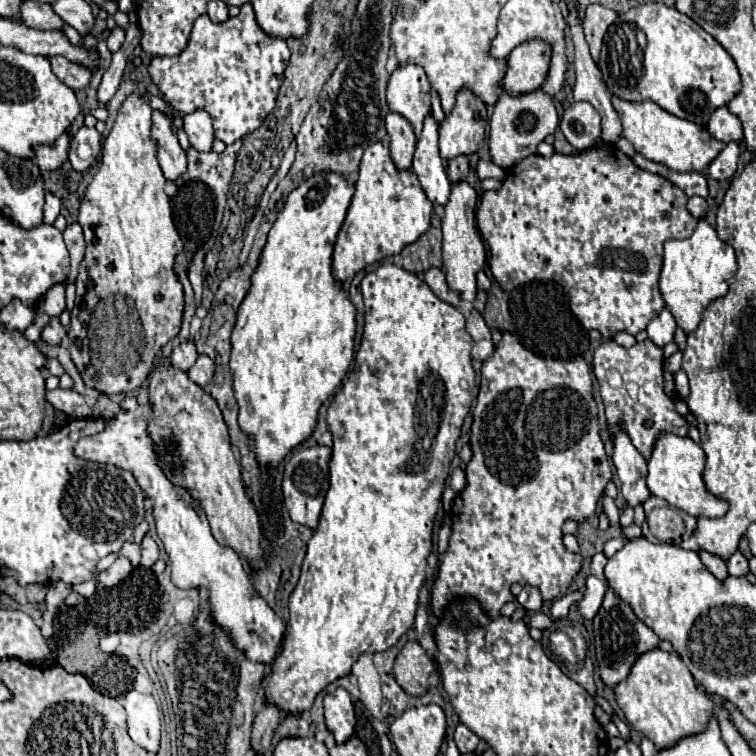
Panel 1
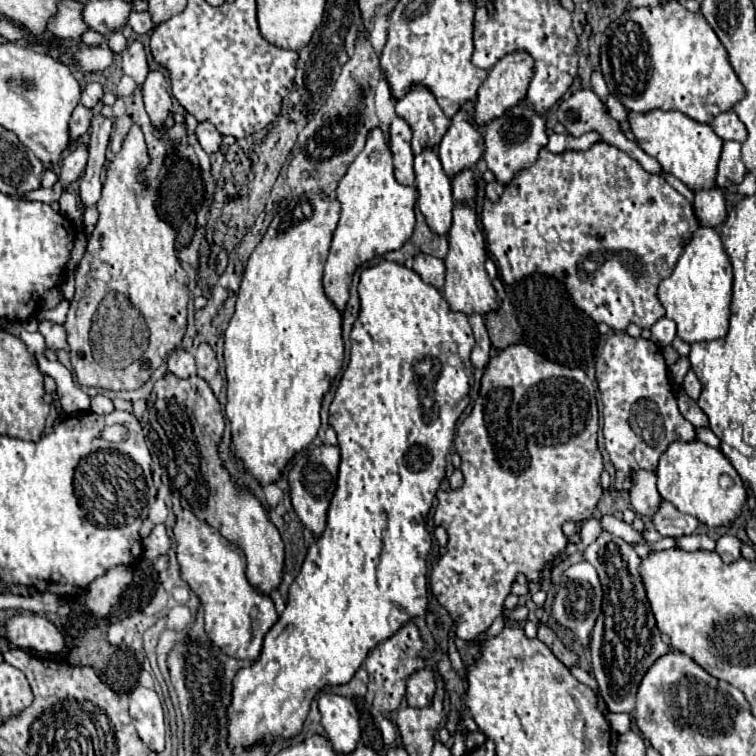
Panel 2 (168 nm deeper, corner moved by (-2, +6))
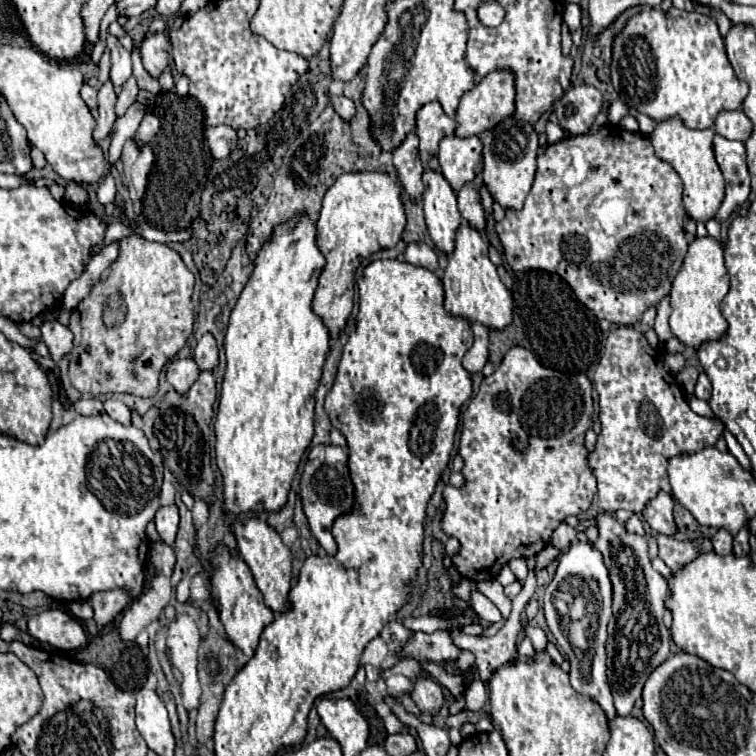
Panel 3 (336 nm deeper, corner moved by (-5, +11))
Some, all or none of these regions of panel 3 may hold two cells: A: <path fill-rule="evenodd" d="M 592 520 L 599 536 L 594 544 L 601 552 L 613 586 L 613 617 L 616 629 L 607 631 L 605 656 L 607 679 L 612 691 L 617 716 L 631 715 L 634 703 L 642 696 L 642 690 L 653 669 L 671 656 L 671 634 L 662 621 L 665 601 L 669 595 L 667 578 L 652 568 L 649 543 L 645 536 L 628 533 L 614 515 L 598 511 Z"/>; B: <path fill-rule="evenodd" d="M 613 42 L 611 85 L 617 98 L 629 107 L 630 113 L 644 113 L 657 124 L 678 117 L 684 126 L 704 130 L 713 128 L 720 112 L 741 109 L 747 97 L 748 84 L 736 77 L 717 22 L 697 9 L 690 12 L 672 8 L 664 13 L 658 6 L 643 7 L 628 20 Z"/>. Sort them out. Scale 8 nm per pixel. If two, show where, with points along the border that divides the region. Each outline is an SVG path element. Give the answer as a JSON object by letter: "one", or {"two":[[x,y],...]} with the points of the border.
{"A":"one","B":"one"}

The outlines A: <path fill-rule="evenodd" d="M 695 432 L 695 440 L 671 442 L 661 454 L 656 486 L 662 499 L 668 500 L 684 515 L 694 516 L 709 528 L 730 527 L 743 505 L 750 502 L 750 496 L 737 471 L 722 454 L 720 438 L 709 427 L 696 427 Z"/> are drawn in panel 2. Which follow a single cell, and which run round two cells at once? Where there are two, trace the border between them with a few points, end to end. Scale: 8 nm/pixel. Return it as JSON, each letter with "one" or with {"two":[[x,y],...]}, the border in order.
{"A":{"two":[[696,439],[700,439],[712,447],[719,448]]}}

